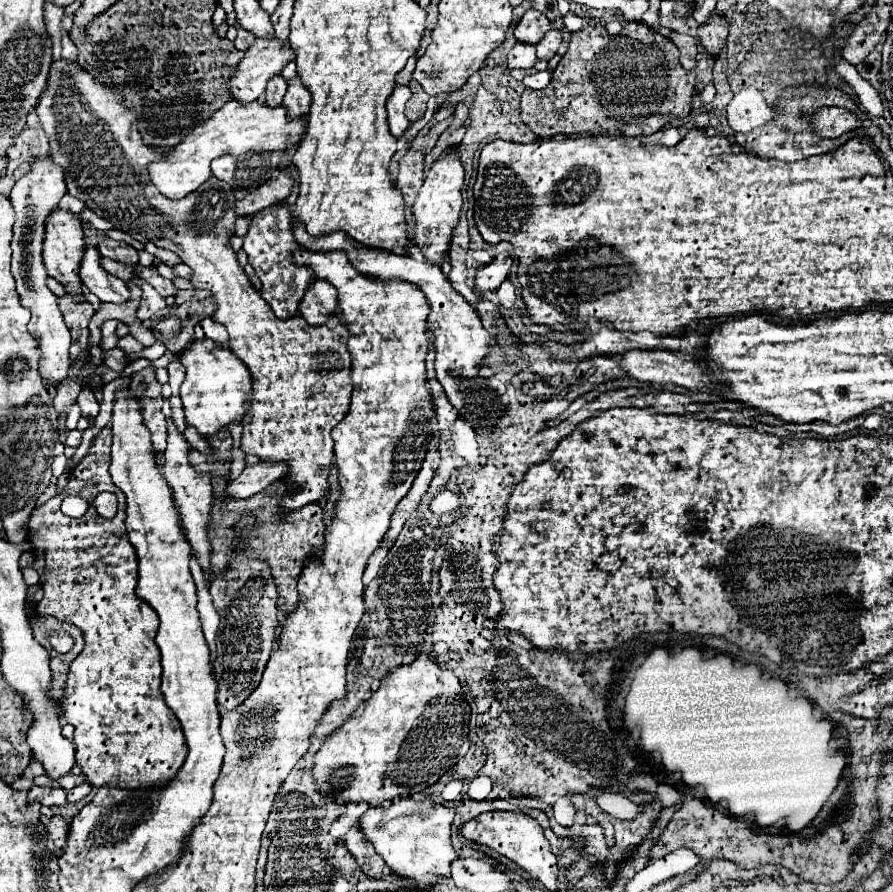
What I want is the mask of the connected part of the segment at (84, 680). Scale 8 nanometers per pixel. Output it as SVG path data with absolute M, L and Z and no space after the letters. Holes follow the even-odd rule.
M104 427L94 439L90 453L80 461L74 471L70 471L64 493L52 497L48 503L32 511L32 517L28 521L28 539L34 547L34 567L40 573L40 585L44 589L44 599L38 603L38 613L42 617L54 615L60 621L74 623L82 629L86 639L84 651L70 665L68 683L62 699L64 719L74 727L76 765L86 775L86 781L96 789L104 785L120 789L166 787L182 767L188 755L188 747L180 723L176 715L168 709L160 691L162 667L158 645L154 641L158 631L158 615L134 593L138 579L138 559L134 547L130 547L130 541L126 537L124 495L118 491L118 487L114 487L108 471L110 443L112 431ZM102 491L110 491L118 497L118 513L112 519L102 519L92 507L94 497ZM66 495L78 495L90 505L84 517L72 519L60 511L62 499Z

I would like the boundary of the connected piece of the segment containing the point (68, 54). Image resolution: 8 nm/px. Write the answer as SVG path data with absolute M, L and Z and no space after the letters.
M61 27L61 33L62 33L62 52L61 52L61 57L67 61L71 61L78 65L77 62L77 48L74 45L74 43L71 41L68 33Z

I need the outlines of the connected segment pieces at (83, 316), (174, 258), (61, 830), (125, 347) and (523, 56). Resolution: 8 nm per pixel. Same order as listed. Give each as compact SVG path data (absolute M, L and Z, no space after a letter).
M72 295L58 297L60 311L64 315L64 321L72 333L72 345L70 345L70 355L78 357L80 351L88 347L88 323L92 317L92 305L90 303L74 303Z
M146 243L146 251L152 253L156 259L160 259L160 261L166 263L166 265L178 265L178 263L182 263L182 259L180 259L176 253L166 251L166 249L160 249L160 247L156 247L154 243Z
M52 817L50 825L48 825L48 835L52 837L54 845L60 849L66 843L66 835L68 835L68 823L62 817Z
M130 334L120 338L117 346L127 354L139 352L144 348L142 344Z
M516 43L508 53L508 69L532 69L536 65L536 51L530 45Z

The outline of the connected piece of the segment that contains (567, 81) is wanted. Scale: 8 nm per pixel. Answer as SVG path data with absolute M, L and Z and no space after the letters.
M588 25L582 31L572 33L570 47L554 69L550 85L542 91L526 89L522 93L522 121L538 139L550 139L558 133L614 133L614 129L618 129L620 133L626 129L634 135L652 135L664 129L674 119L686 119L690 115L696 75L680 65L678 47L648 25L646 39L650 39L650 43L654 45L640 45L638 41L624 35L610 37L602 25Z

